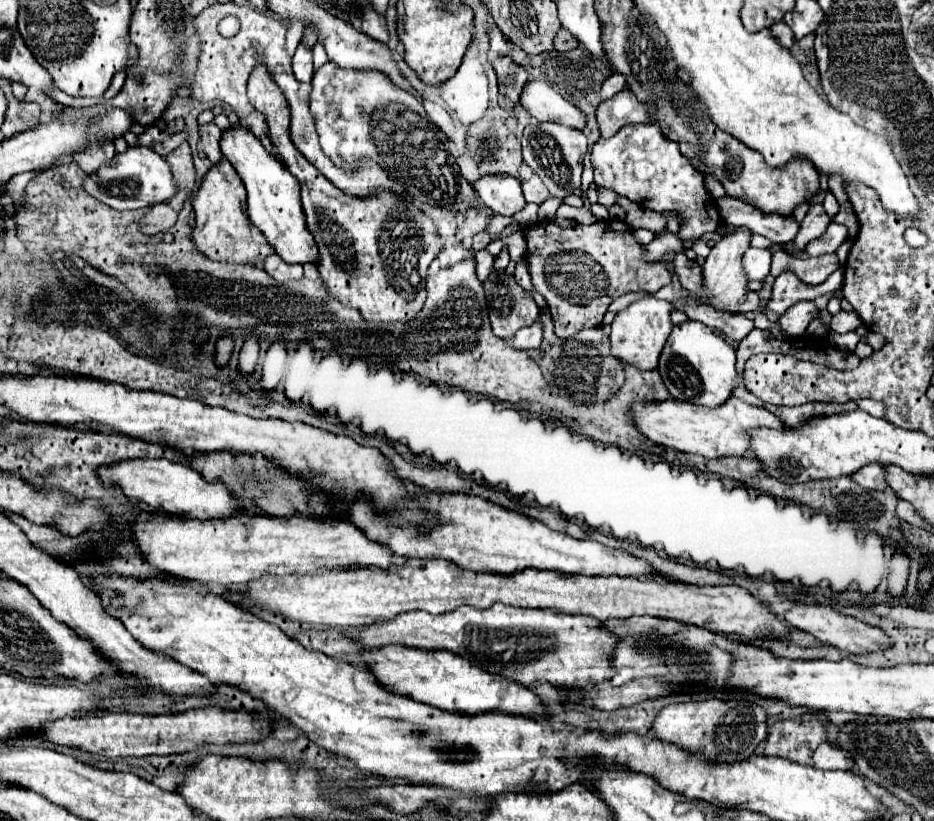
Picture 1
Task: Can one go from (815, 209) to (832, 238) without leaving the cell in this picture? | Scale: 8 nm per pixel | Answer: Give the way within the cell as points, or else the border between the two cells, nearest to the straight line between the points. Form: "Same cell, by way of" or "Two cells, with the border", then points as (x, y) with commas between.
Two cells, with the border (803, 254), (806, 246), (811, 241), (819, 238), (826, 231), (831, 221)

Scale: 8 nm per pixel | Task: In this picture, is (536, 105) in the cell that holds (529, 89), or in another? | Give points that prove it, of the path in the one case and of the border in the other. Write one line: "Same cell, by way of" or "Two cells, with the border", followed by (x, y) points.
Same cell, by way of (536, 97)

